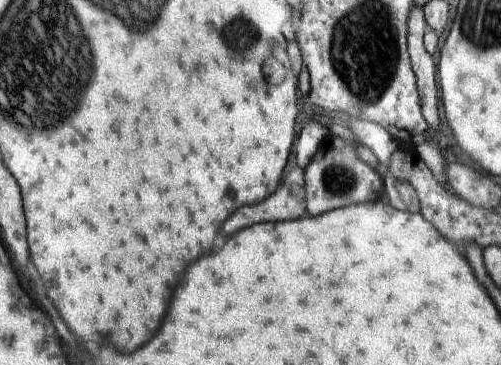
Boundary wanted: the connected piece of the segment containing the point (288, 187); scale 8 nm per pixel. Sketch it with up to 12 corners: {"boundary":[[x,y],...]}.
{"boundary":[[293,168],[265,201],[237,209],[223,225],[235,235],[255,223],[307,215],[304,169]]}

